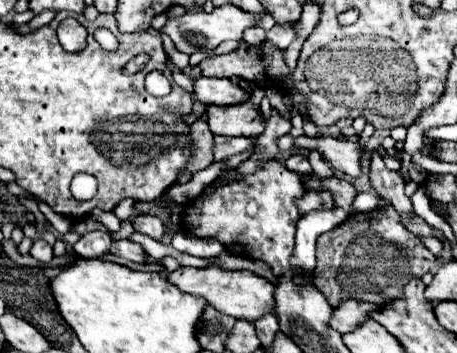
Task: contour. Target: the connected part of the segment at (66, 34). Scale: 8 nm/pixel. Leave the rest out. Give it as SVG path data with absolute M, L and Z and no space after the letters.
M67 18L59 24L57 28L57 36L61 46L67 52L81 52L85 48L85 38L87 38L87 30L75 20L75 18Z

